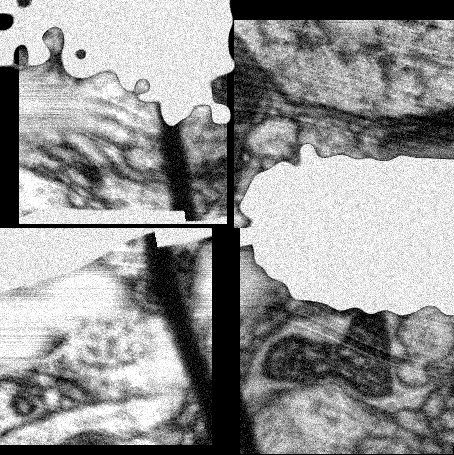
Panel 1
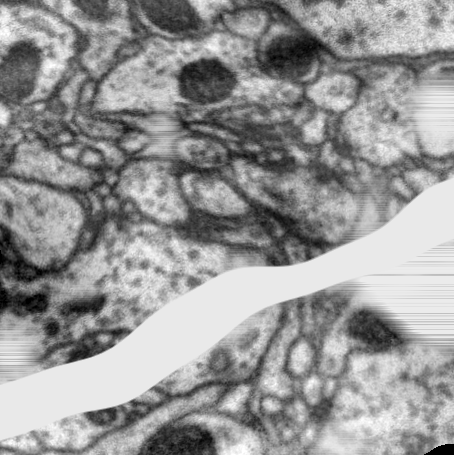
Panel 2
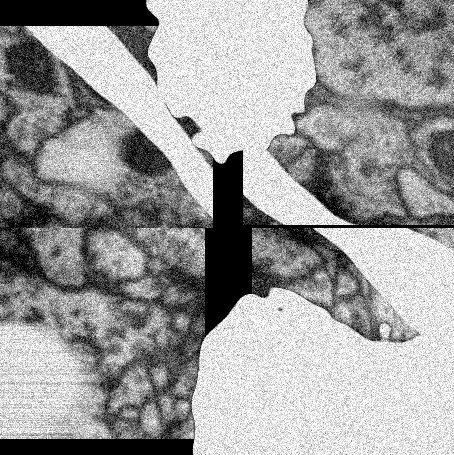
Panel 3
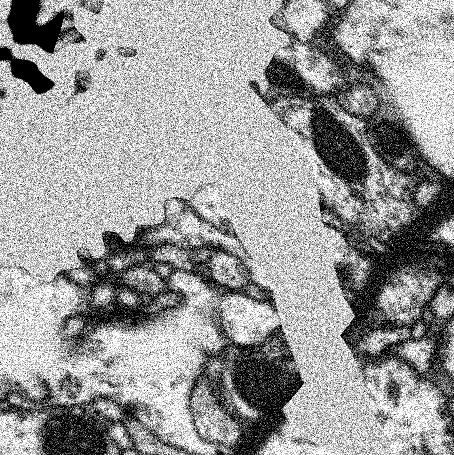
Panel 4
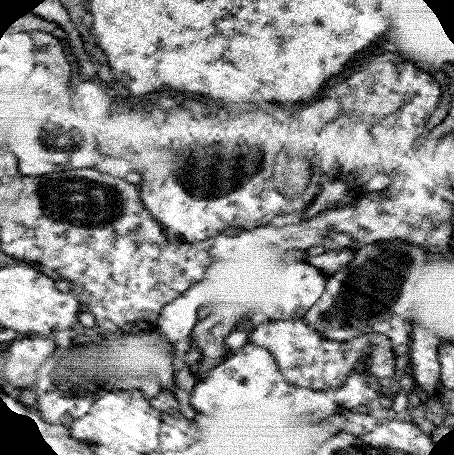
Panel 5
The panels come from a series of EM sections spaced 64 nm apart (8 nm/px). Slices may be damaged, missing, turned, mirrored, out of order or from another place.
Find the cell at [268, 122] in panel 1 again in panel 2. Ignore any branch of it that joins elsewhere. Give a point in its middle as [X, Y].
[338, 91]

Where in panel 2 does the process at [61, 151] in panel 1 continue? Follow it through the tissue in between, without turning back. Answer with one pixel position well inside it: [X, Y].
[90, 158]

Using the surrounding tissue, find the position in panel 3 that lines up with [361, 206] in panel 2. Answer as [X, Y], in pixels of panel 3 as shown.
[312, 261]

